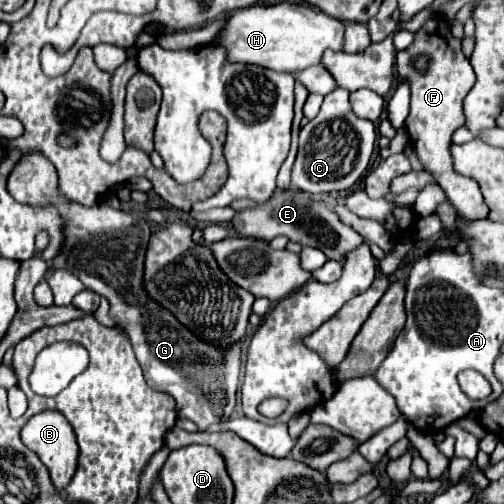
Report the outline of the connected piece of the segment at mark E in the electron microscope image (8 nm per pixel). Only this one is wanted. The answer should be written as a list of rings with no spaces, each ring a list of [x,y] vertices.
[[[278,189],[266,203],[258,205],[256,209],[236,213],[232,227],[242,237],[256,237],[264,241],[272,241],[276,235],[286,235],[290,241],[300,241],[302,245],[324,251],[326,257],[334,261],[344,261],[346,253],[358,249],[358,245],[364,243],[364,237],[358,235],[352,227],[344,225],[324,201],[318,201],[310,193],[302,193],[298,189]]]

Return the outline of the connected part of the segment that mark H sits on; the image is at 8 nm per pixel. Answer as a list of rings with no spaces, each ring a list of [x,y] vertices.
[[[278,3],[270,7],[246,7],[236,11],[224,31],[218,35],[218,43],[228,49],[230,61],[254,63],[282,73],[298,73],[310,65],[322,63],[326,49],[342,51],[344,45],[344,23],[318,9],[294,3]]]

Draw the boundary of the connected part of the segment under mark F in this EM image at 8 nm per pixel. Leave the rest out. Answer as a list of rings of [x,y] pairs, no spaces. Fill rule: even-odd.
[[[432,17],[418,33],[414,43],[404,49],[398,51],[396,57],[396,73],[398,79],[408,79],[410,81],[410,91],[412,91],[412,99],[410,99],[410,113],[406,117],[406,129],[412,141],[412,147],[416,149],[422,165],[426,171],[430,171],[438,185],[444,189],[446,197],[450,199],[450,203],[454,205],[456,213],[460,219],[466,221],[476,221],[476,219],[484,219],[486,217],[486,203],[480,195],[480,187],[476,181],[472,181],[470,177],[462,177],[452,169],[452,161],[450,161],[450,143],[452,143],[452,133],[464,125],[464,115],[462,115],[462,101],[466,97],[466,93],[472,89],[474,85],[474,71],[470,61],[464,57],[462,49],[460,49],[460,41],[452,37],[450,33],[450,23],[442,21],[438,17]],[[420,55],[428,55],[428,69],[426,71],[418,71],[414,67],[414,61]]]

